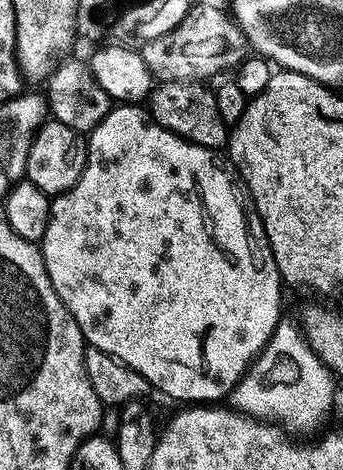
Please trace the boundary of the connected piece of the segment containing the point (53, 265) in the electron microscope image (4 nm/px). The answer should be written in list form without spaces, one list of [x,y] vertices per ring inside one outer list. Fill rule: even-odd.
[[[124,102],[119,106],[113,107],[112,111],[106,114],[106,118],[102,118],[102,122],[98,122],[98,126],[87,133],[86,143],[88,146],[88,161],[84,167],[84,173],[78,178],[78,182],[69,192],[61,192],[59,196],[53,196],[50,200],[48,210],[48,225],[46,226],[46,234],[42,241],[42,251],[44,253],[44,265],[48,271],[50,282],[54,286],[54,290],[58,294],[58,298],[62,298],[62,302],[66,306],[66,310],[70,310],[70,314],[74,318],[74,322],[78,322],[78,326],[82,330],[85,341],[91,347],[102,350],[106,354],[110,354],[116,360],[122,361],[126,366],[130,366],[134,370],[138,370],[138,374],[142,374],[142,378],[146,378],[149,385],[153,389],[156,388],[160,392],[165,392],[172,400],[190,400],[186,402],[218,402],[222,396],[227,397],[235,388],[237,381],[248,369],[248,365],[255,359],[257,353],[264,348],[268,339],[274,334],[277,324],[281,323],[280,316],[280,288],[282,289],[282,281],[280,271],[274,262],[274,254],[268,245],[268,239],[264,233],[264,227],[260,221],[260,215],[256,213],[255,206],[252,205],[252,198],[248,194],[248,189],[244,187],[239,172],[232,165],[227,155],[221,154],[214,148],[203,148],[201,144],[191,144],[189,140],[182,139],[178,134],[174,134],[168,128],[156,123],[147,111],[144,112],[143,107],[137,106],[132,102]]]

